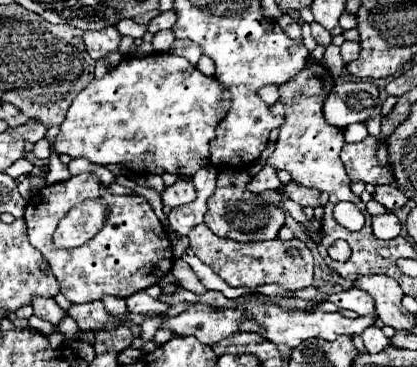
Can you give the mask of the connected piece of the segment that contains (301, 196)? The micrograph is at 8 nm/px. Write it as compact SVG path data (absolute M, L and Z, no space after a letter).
M289 181L287 185L283 185L281 187L281 191L289 197L289 199L293 199L295 203L299 203L299 205L309 205L309 207L317 207L317 189L309 189L309 187L305 187L305 185L299 185L299 183L295 183L295 181Z

